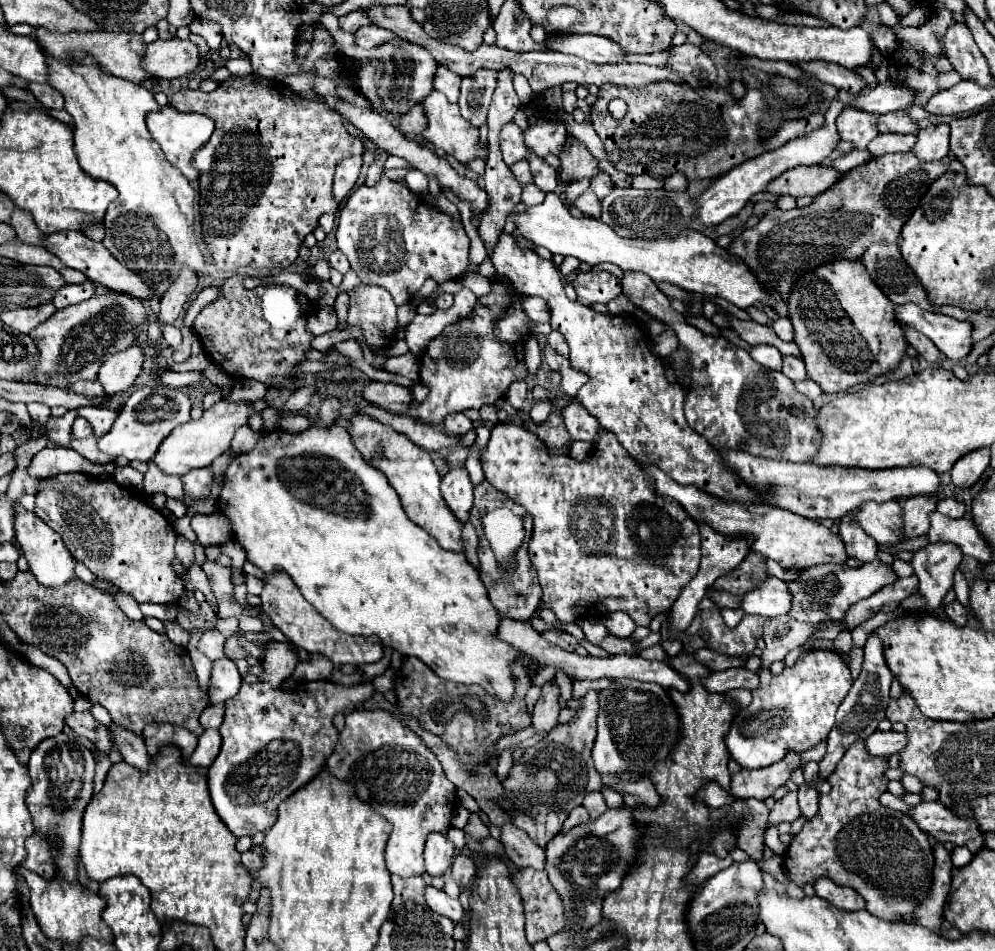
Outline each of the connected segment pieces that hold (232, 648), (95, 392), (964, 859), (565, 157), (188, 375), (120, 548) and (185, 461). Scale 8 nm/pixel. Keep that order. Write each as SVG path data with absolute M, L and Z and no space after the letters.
M236 631L230 639L226 639L226 645L224 645L224 655L228 657L228 659L246 659L248 657L248 653L244 651L244 647L240 645L240 641L238 641L238 637L242 635L242 631Z
M78 381L78 383L74 383L70 389L76 391L76 393L84 393L86 397L104 395L104 389L102 389L100 381Z
M954 847L954 851L952 851L954 867L964 867L970 863L970 859L972 859L972 853L966 847Z
M574 143L574 145L566 145L562 155L560 155L560 161L562 161L562 171L560 171L560 177L564 183L570 183L570 181L578 181L582 177L594 177L600 173L600 167L598 167L598 161L590 155L590 151L582 145L582 143Z
M166 370L160 377L163 384L174 388L188 386L202 378L203 374L200 372L172 372L170 370Z
M64 473L40 479L34 513L58 531L74 559L82 561L96 577L128 593L136 603L178 603L184 581L170 567L178 535L172 523L144 499L132 497L114 481Z
M266 399L258 401L242 401L242 403L232 403L232 401L218 401L210 409L204 409L204 415L200 421L190 421L180 427L176 427L160 445L160 451L156 453L154 461L156 465L168 473L168 475L186 475L190 469L196 467L208 467L216 457L220 457L226 449L230 449L230 441L236 433L238 427L248 425L250 417L250 407L256 413L262 413L268 407Z

